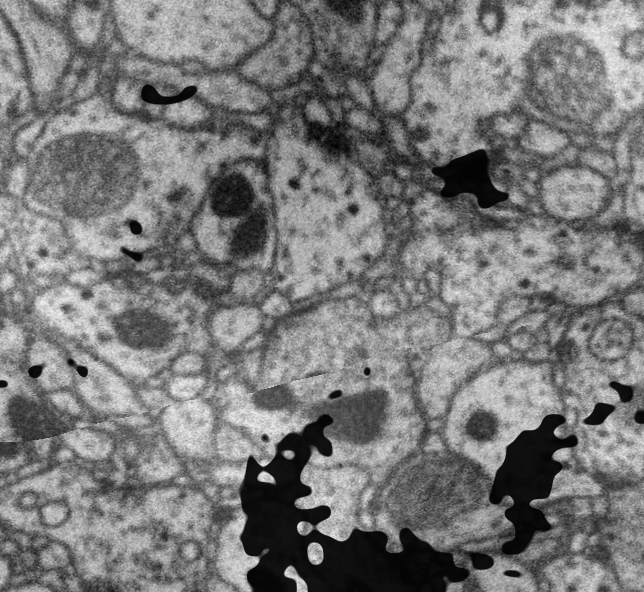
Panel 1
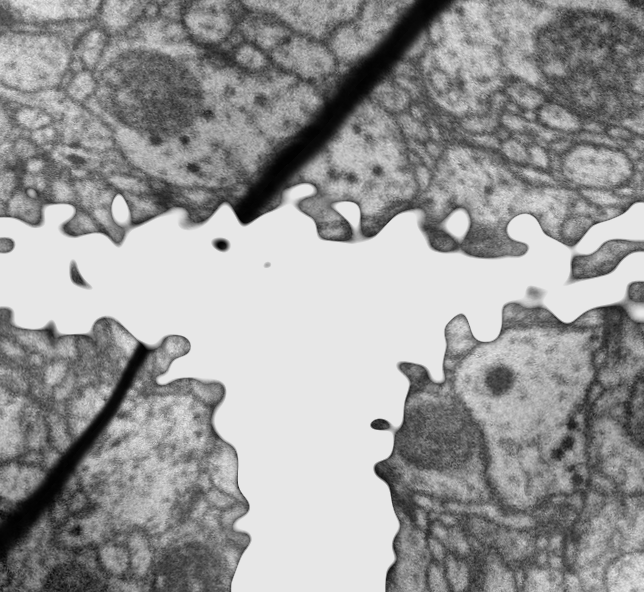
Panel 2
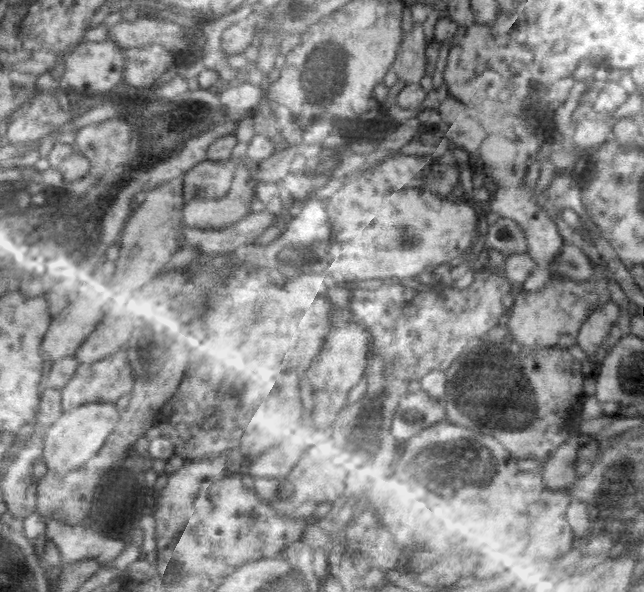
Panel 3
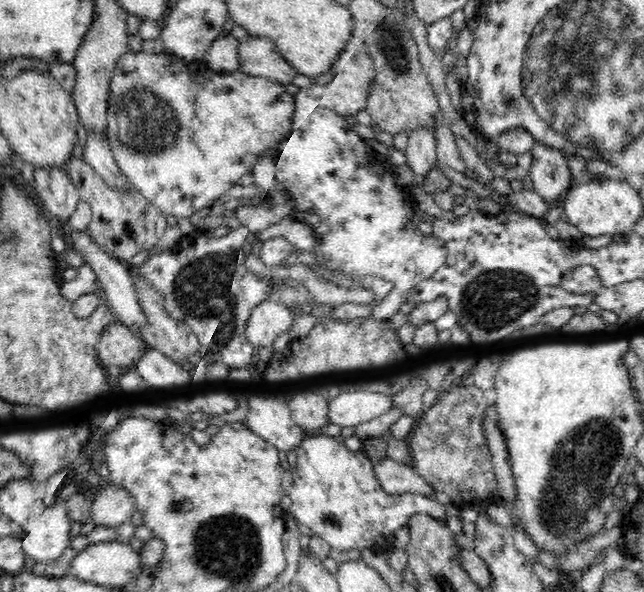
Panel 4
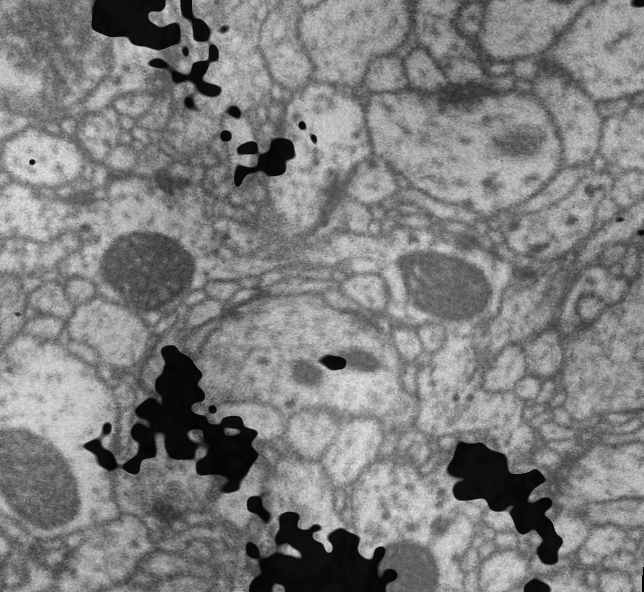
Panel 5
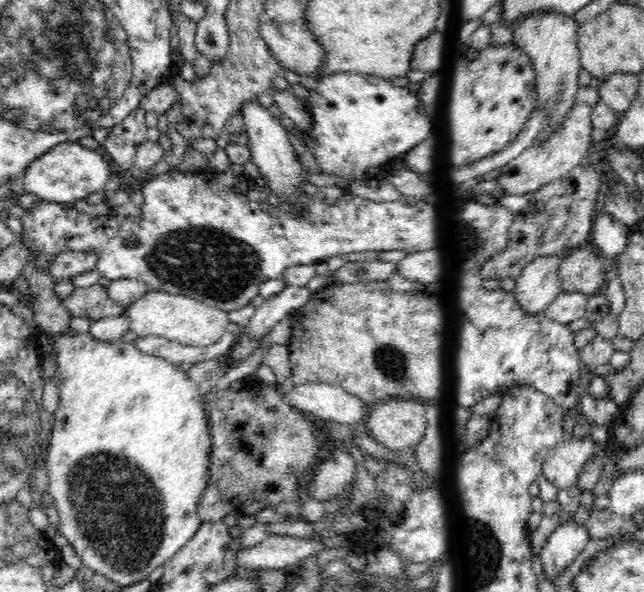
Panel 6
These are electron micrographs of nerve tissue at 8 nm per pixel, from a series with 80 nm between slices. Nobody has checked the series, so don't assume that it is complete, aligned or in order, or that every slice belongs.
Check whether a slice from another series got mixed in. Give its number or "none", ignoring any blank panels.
3

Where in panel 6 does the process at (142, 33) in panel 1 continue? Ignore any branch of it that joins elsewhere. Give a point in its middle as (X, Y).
(367, 29)

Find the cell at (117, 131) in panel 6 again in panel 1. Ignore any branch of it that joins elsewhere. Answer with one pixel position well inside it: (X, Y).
(540, 139)

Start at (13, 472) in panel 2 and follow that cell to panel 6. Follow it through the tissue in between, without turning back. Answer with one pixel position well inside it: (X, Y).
(630, 494)

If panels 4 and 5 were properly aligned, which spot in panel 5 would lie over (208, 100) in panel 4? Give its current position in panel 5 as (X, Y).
(441, 118)

